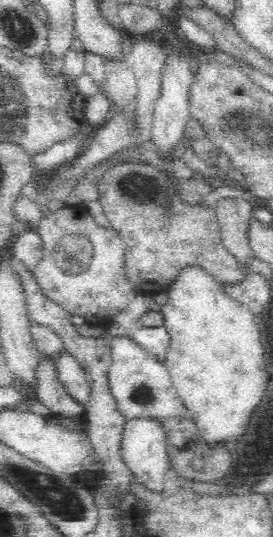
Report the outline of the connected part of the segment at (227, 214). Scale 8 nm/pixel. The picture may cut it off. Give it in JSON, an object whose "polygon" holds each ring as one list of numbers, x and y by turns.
{"polygon":[[223,197,215,205,215,215,219,219,221,237,225,247,245,265,251,267,255,261,255,253,247,243,247,227,253,219,253,209,257,205,253,201,245,201,239,197]]}

